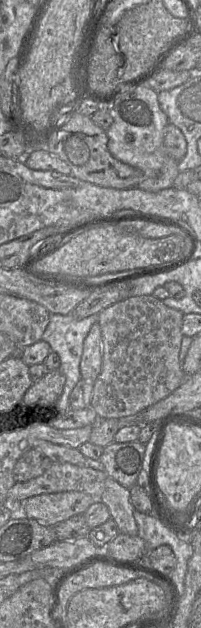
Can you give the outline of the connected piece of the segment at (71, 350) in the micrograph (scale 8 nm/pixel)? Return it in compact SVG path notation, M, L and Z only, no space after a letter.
M51 314L49 323L42 335L41 340L47 342L51 350L60 357L59 371L65 376L64 389L56 403L56 408L61 415L70 409L71 392L81 380L80 362L83 343L97 320L97 315L74 319L70 314Z

